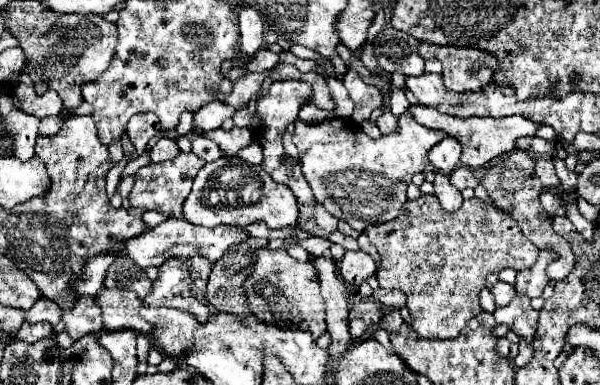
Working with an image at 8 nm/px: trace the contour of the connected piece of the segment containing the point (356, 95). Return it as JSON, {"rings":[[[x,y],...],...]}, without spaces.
{"rings":[[[353,69],[347,71],[343,83],[345,83],[347,91],[349,91],[349,97],[351,97],[353,103],[355,103],[355,113],[353,113],[353,117],[351,117],[353,121],[361,123],[361,121],[369,119],[369,115],[371,115],[375,109],[383,107],[383,93],[381,93],[377,87],[371,87],[371,85],[363,83],[361,77],[359,77]]]}

